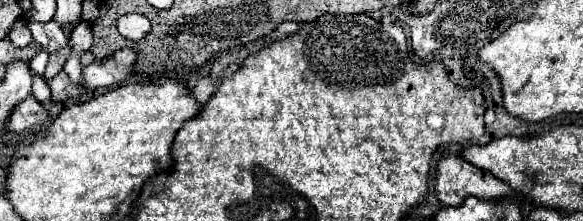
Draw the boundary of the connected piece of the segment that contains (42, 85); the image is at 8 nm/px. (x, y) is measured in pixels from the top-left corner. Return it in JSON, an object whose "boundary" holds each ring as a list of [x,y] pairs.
{"boundary":[[[35,76],[33,78],[33,90],[31,92],[33,92],[33,96],[41,103],[52,100],[51,90],[49,90],[49,86],[47,86],[47,82],[45,82],[43,76]]]}

